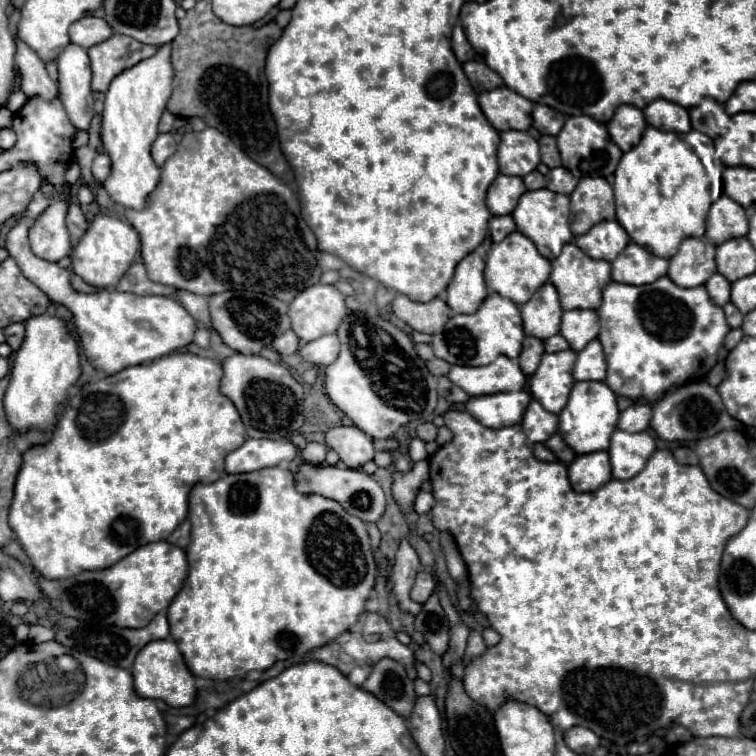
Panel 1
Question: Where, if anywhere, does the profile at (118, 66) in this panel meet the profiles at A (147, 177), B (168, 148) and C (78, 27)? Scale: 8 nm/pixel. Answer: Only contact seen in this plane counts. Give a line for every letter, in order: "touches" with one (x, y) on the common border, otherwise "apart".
A: touches (129, 68)
B: apart
C: touches (102, 41)

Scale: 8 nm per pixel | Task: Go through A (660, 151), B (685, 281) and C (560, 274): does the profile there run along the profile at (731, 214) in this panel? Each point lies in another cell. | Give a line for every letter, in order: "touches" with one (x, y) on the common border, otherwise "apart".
A: touches (708, 211)
B: touches (708, 240)
C: apart

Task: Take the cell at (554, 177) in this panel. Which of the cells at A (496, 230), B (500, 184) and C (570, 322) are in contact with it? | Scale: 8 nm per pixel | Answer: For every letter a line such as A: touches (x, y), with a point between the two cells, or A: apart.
A: apart
B: apart
C: apart

